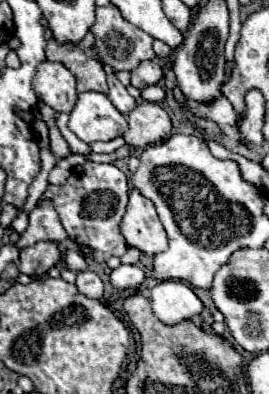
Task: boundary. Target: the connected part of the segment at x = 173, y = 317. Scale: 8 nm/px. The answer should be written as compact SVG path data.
M182 281L156 283L150 289L150 301L154 315L168 325L176 325L182 319L192 319L204 309L202 301Z

